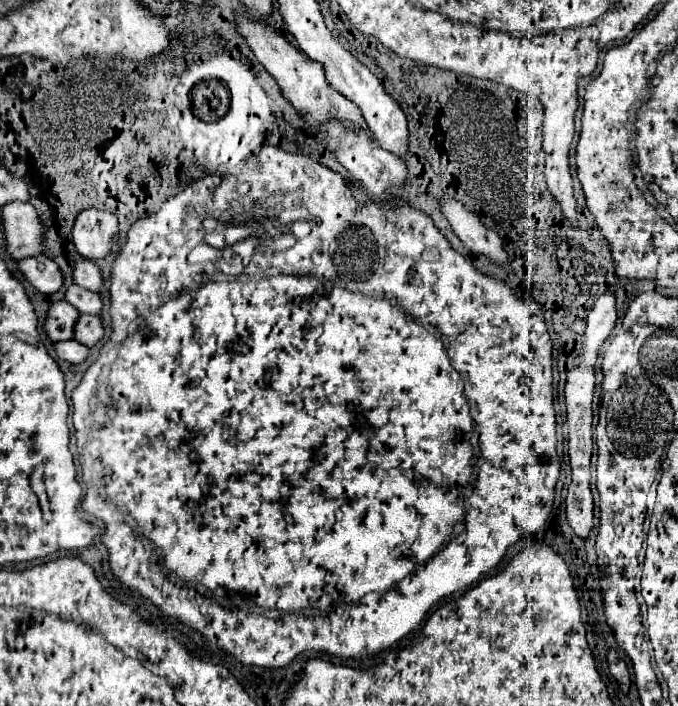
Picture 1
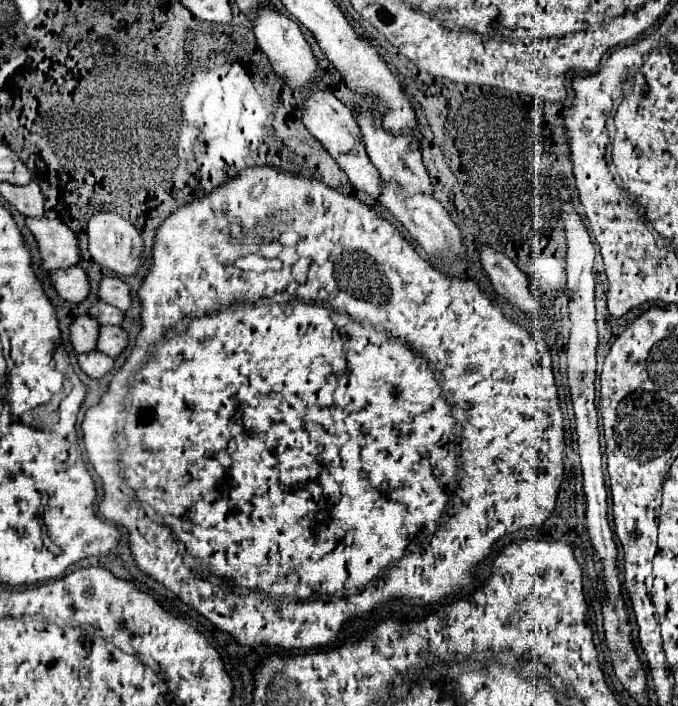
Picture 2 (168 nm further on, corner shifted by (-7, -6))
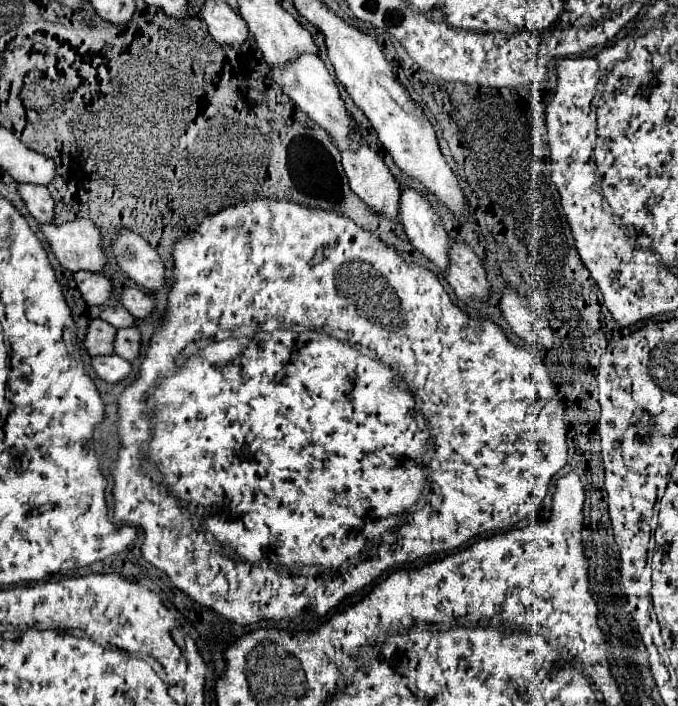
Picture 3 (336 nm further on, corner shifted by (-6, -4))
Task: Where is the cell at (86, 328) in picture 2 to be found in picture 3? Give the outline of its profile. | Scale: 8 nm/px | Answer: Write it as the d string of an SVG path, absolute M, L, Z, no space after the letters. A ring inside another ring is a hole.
M92 319L86 333L86 347L92 357L96 355L112 355L114 353L114 337L116 327L106 323L104 319Z

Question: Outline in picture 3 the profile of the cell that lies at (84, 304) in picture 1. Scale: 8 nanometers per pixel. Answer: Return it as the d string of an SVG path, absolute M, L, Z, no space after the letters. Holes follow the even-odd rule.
M116 305L116 307L108 307L100 313L100 317L104 321L108 321L110 325L114 325L116 329L120 327L134 327L136 325L136 319L122 307L122 305Z

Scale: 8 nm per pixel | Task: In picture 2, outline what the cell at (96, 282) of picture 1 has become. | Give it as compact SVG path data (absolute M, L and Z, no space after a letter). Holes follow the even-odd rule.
M103 277L99 281L99 289L97 289L97 295L101 301L109 303L109 305L115 305L117 309L121 311L127 311L129 305L131 305L131 297L129 297L129 287L119 279L119 277Z

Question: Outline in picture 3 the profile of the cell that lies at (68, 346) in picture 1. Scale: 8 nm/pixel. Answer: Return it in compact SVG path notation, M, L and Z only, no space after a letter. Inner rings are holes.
M104 355L104 357L94 357L92 367L98 373L100 379L108 383L120 383L130 377L132 373L132 363L118 357L118 355Z

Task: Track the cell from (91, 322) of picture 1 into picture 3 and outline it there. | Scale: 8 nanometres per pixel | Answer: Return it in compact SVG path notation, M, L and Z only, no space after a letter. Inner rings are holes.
M132 327L132 329L120 329L116 335L116 343L114 343L114 353L124 357L126 361L134 361L140 353L140 329Z

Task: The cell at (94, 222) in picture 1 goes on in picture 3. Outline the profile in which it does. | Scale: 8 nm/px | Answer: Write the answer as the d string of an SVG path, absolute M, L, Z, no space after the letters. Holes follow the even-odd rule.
M120 229L116 241L112 243L112 253L118 265L128 273L136 285L158 293L166 285L164 261L154 247L150 247L140 235Z

